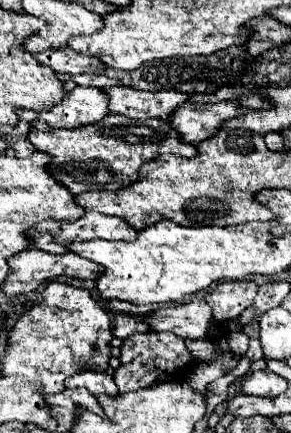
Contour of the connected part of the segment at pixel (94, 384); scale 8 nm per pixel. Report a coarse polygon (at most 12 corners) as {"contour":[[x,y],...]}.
{"contour":[[107,372],[77,374],[67,378],[67,388],[87,388],[95,398],[119,390]]}

